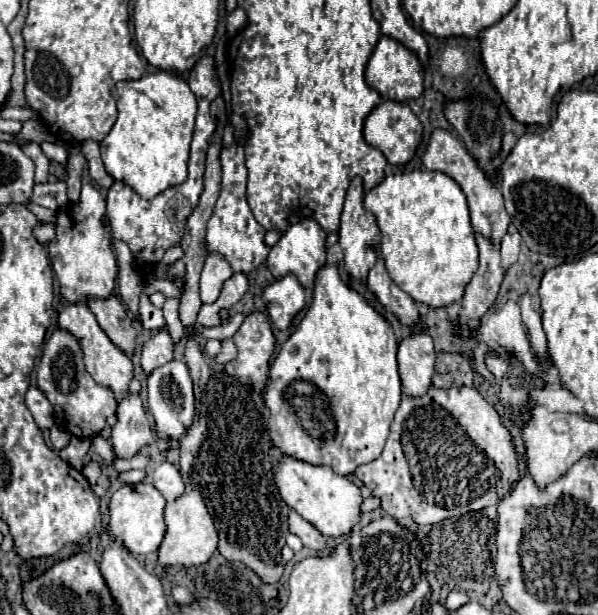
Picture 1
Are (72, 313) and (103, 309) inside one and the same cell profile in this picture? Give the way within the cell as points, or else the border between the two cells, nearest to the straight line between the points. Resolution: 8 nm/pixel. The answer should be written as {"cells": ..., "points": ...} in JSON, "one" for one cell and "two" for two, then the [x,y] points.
{"cells":"two","points":[[85,304],[95,314],[99,326],[109,336],[111,342],[131,357]]}

